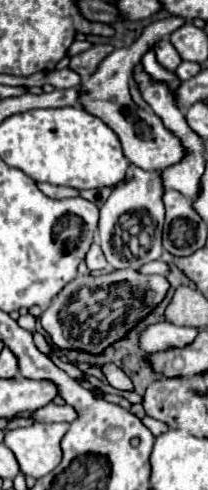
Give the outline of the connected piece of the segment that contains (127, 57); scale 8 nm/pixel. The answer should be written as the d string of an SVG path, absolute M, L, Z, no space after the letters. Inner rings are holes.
M169 17L157 23L151 23L149 27L145 27L143 35L129 47L123 49L115 49L109 57L105 57L101 61L101 65L97 67L97 71L79 85L79 97L77 103L91 115L103 119L121 139L125 157L129 159L129 163L147 169L147 171L159 171L165 169L173 163L177 163L183 157L183 147L179 143L179 139L165 129L165 125L161 123L161 119L141 107L137 107L129 95L129 79L133 75L133 65L139 63L139 59L143 57L145 49L149 49L155 41L159 41L165 35L171 35L175 29L179 29L181 25L185 25L186 20L183 17Z

